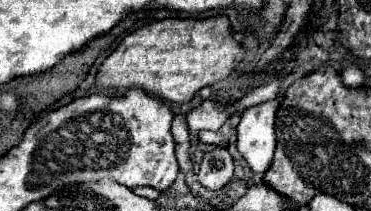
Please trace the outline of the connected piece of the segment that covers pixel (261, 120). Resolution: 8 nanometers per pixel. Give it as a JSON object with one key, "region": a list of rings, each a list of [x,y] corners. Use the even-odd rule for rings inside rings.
{"region":[[[278,100],[264,102],[244,110],[238,124],[238,152],[244,156],[252,172],[266,172],[276,148],[274,112]]]}

